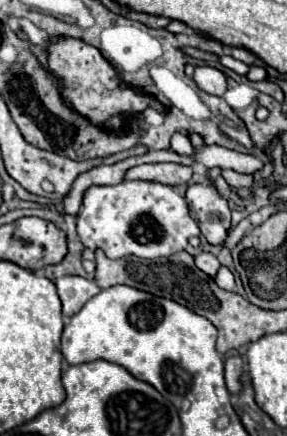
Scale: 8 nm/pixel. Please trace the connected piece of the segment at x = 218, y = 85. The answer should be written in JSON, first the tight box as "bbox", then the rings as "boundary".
{"bbox":[193,65,227,95],"boundary":[[[203,65],[203,67],[195,67],[195,73],[193,73],[193,81],[199,89],[203,89],[205,93],[209,95],[223,95],[227,91],[227,81],[225,81],[225,75],[215,69],[215,67],[209,67],[209,65]]]}

